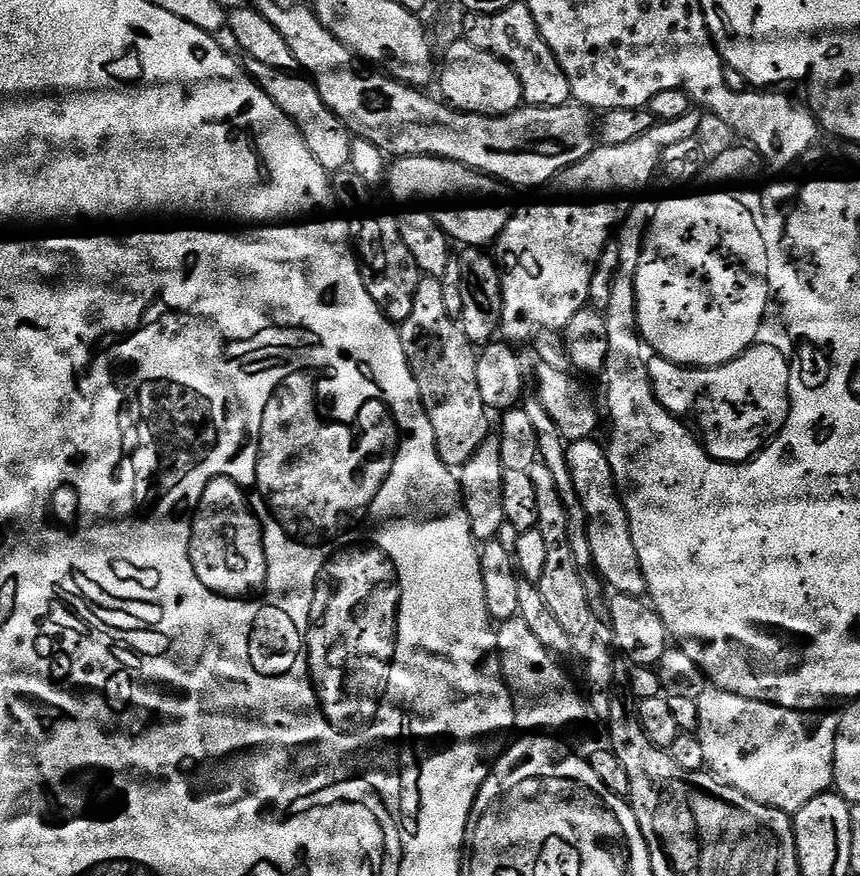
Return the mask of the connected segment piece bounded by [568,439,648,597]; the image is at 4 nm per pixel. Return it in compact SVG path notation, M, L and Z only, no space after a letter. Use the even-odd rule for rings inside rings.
M590 439L574 440L568 444L570 478L574 478L574 490L578 490L578 498L582 498L582 506L586 509L588 519L592 567L600 573L601 580L613 593L643 597L648 590L646 574L642 574L638 550L634 550L634 538L630 538L628 515L620 492L616 489L616 479L610 470L605 445L596 443L595 439Z

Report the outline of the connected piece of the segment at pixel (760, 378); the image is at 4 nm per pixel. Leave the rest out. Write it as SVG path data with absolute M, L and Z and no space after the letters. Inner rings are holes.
M758 348L744 360L721 368L691 369L670 363L658 355L647 359L652 379L656 384L657 396L664 408L683 412L686 416L699 419L701 424L781 424L787 420L790 374L779 353L770 348Z

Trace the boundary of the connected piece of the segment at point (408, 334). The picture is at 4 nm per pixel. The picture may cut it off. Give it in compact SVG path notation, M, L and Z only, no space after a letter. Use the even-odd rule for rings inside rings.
M439 276L421 278L414 293L410 318L398 325L398 331L402 350L406 350L406 362L414 374L414 382L418 382L420 401L430 418L430 426L434 426L438 454L448 468L459 470L474 458L474 450L489 439L490 412L478 390L477 349L466 338L457 317L446 310L443 285L444 281Z

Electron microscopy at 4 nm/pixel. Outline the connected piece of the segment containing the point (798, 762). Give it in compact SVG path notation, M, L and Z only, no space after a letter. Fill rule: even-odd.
M711 686L695 702L698 706L695 735L700 737L702 751L706 753L707 771L717 780L746 794L746 798L762 806L776 808L779 812L795 814L802 810L802 806L806 806L806 802L818 798L833 787L834 746L838 738L839 715L795 712L793 708L779 708Z

